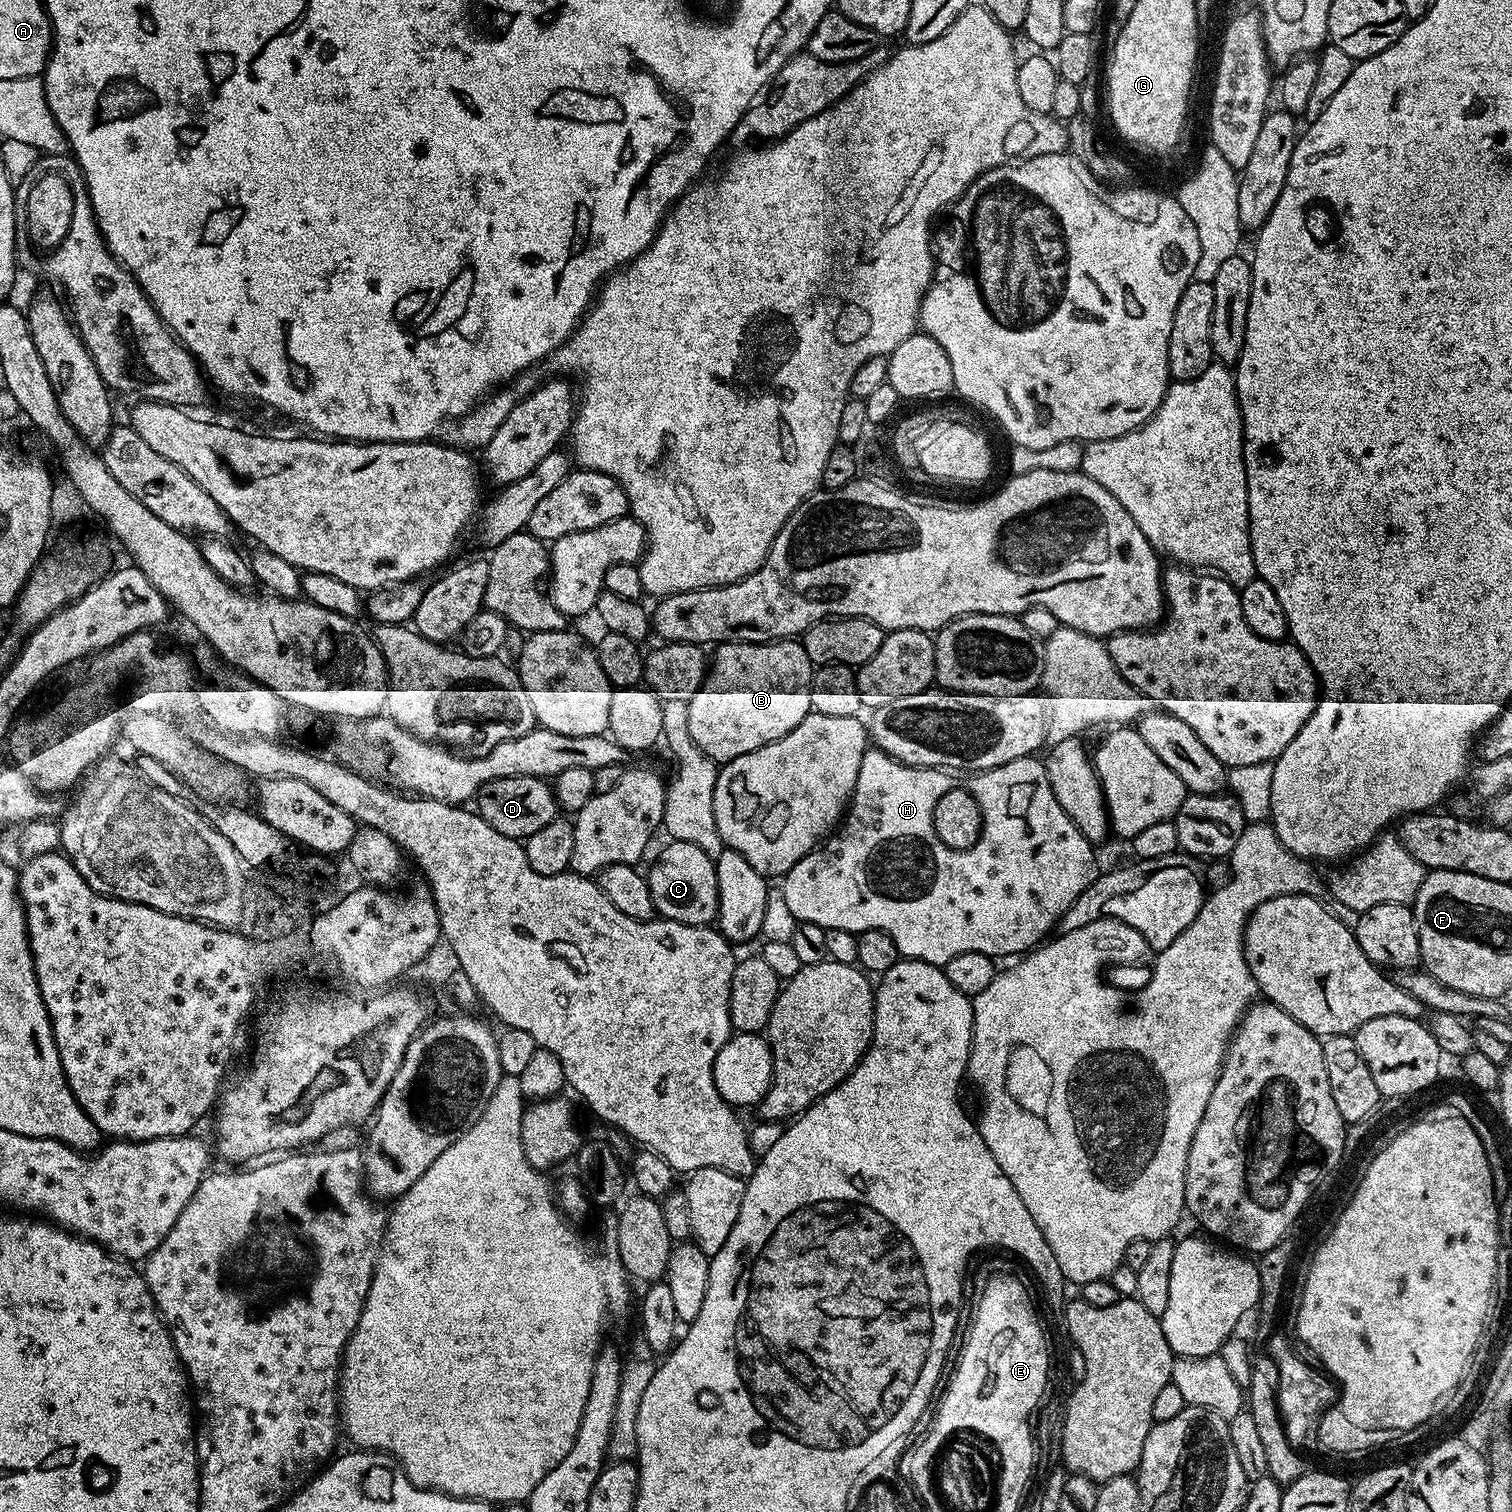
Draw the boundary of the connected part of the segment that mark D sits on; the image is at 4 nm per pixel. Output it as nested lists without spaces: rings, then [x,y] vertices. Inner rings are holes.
[[[515,776],[491,780],[480,789],[474,800],[478,815],[498,834],[504,834],[511,840],[523,841],[533,836],[542,826],[557,819],[558,805],[553,785],[547,779],[538,776]]]

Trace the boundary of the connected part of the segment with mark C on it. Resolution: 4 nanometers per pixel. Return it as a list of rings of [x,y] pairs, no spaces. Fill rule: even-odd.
[[[672,840],[671,842],[668,842],[668,845],[666,845],[665,848],[661,850],[660,857],[658,857],[657,860],[653,862],[652,869],[647,869],[646,879],[648,881],[648,889],[652,895],[653,909],[655,909],[655,911],[659,913],[663,919],[673,920],[679,924],[699,924],[701,926],[711,925],[713,921],[717,919],[718,909],[720,907],[720,899],[718,898],[718,882],[716,881],[716,861],[715,859],[708,857],[698,846],[692,845],[686,840]]]

